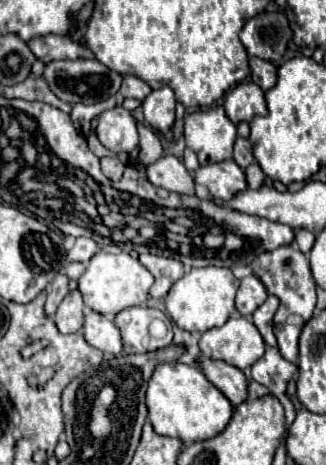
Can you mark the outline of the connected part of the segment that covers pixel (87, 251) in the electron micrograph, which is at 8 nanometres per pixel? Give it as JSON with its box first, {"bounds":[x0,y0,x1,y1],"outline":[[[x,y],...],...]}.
{"bounds":[68,237,100,263],"outline":[[[78,237],[76,245],[68,251],[68,261],[80,261],[80,263],[88,263],[96,253],[100,251],[100,245],[94,239],[88,237]]]}

